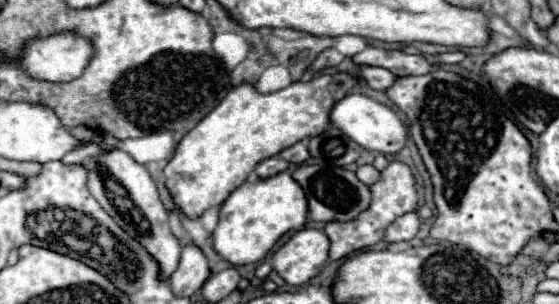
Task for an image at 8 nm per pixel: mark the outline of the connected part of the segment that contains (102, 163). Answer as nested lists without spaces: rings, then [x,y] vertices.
[[[118,148],[102,152],[100,156],[94,156],[94,158],[86,158],[82,164],[88,170],[90,194],[116,220],[116,224],[124,228],[128,236],[138,240],[146,248],[146,252],[158,262],[160,280],[170,280],[172,272],[178,268],[180,242],[168,226],[168,212],[160,202],[160,196],[150,172]]]

